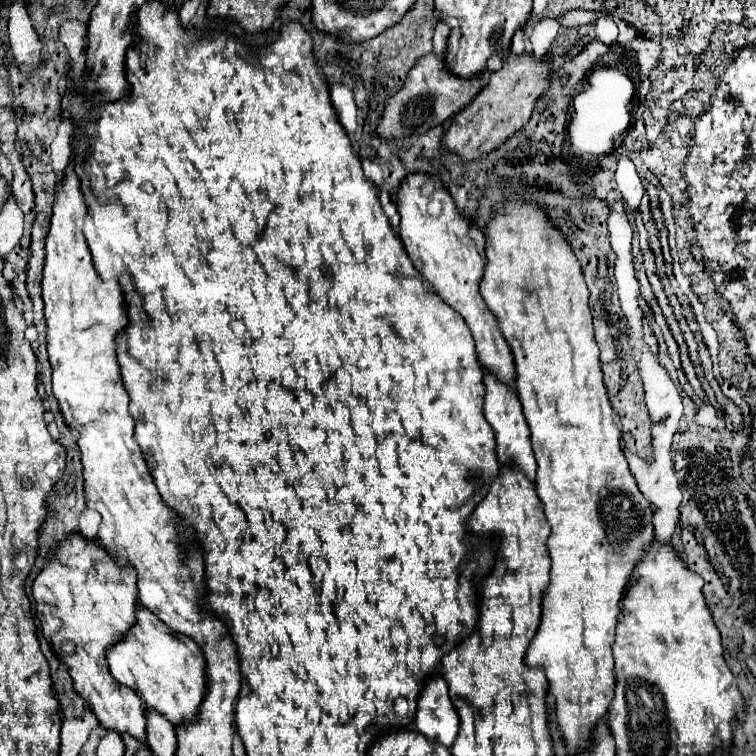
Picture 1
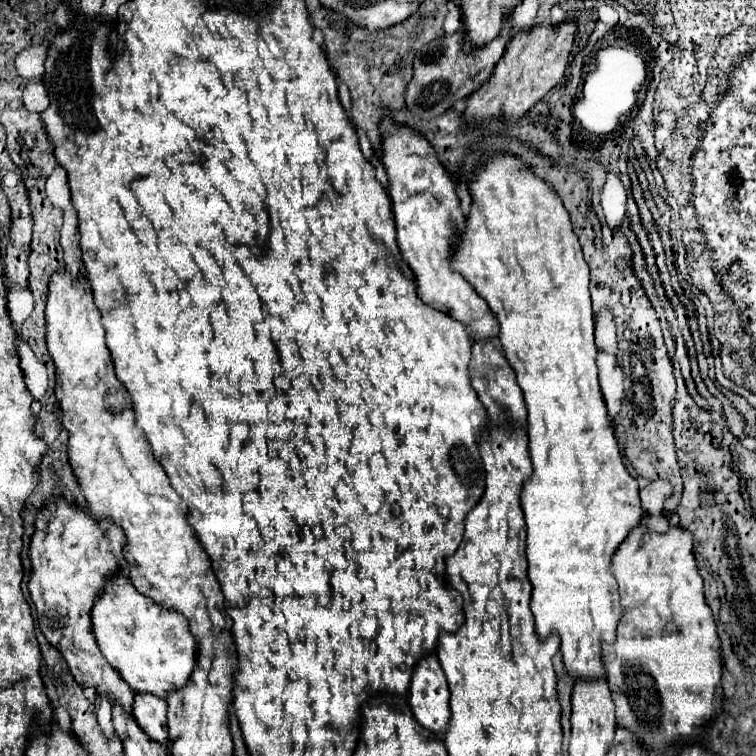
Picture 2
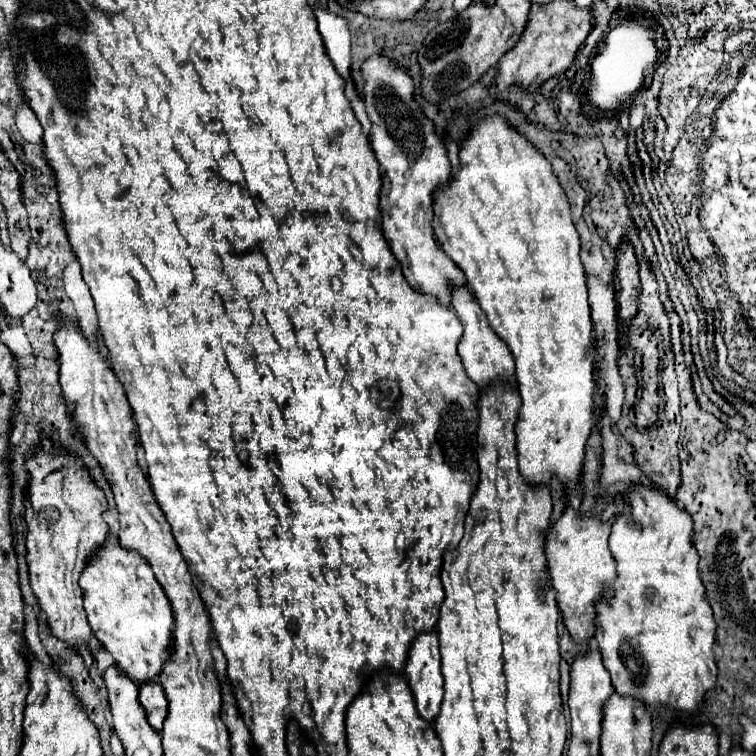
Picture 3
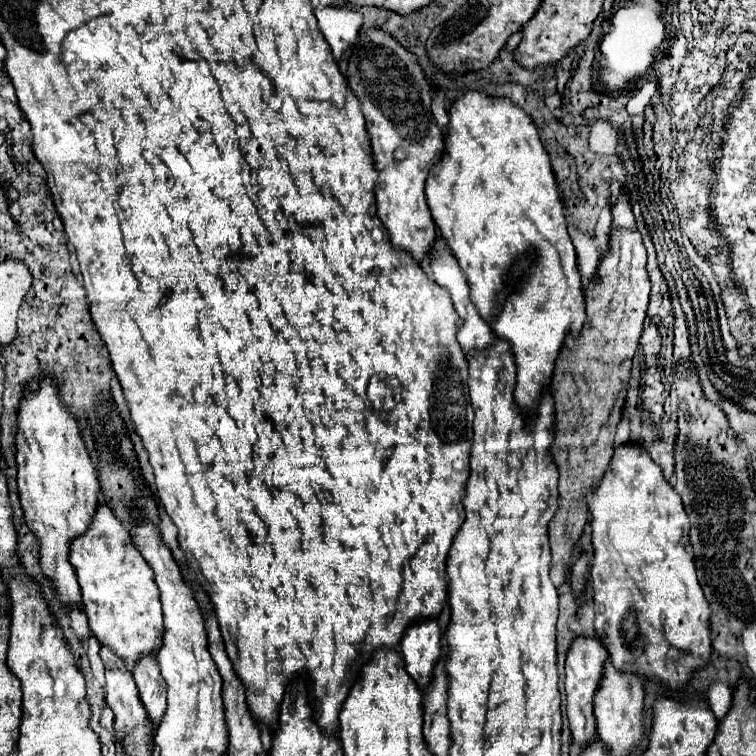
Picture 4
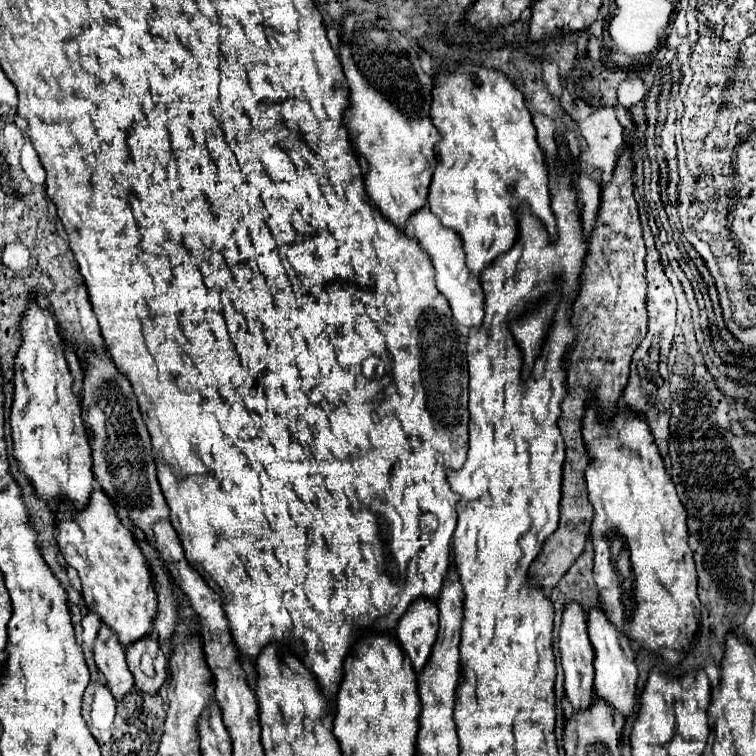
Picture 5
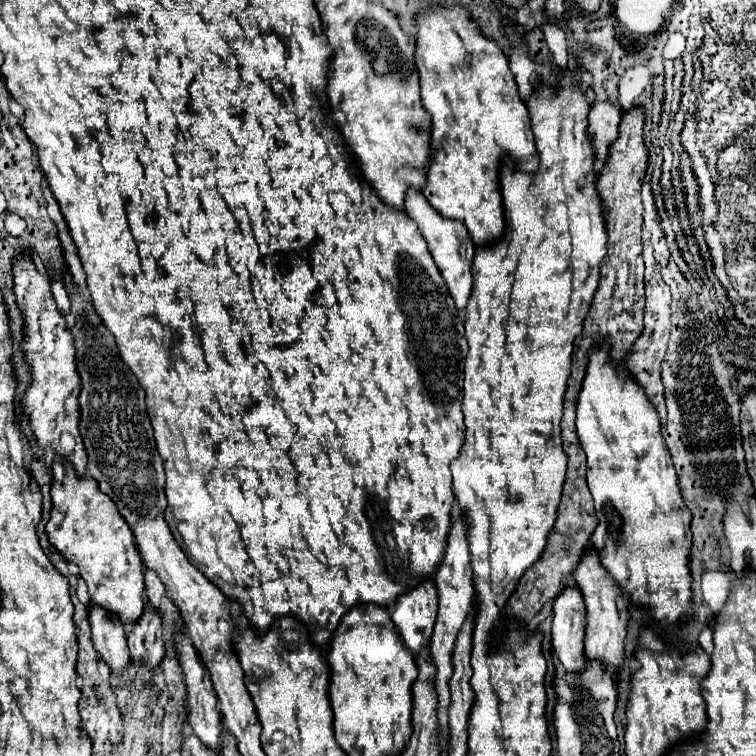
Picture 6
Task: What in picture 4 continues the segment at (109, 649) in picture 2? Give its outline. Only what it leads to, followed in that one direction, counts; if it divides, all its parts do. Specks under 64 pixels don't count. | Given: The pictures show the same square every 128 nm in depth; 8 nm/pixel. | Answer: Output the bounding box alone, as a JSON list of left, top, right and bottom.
[68,500,166,726]

